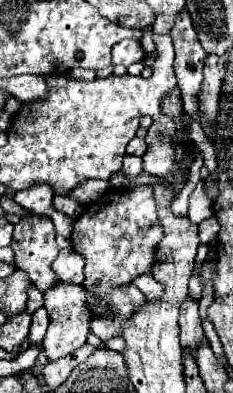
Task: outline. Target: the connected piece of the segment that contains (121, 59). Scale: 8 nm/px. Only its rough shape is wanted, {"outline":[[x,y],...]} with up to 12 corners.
{"outline":[[122,40],[112,48],[112,64],[126,68],[140,62],[138,40]]}

